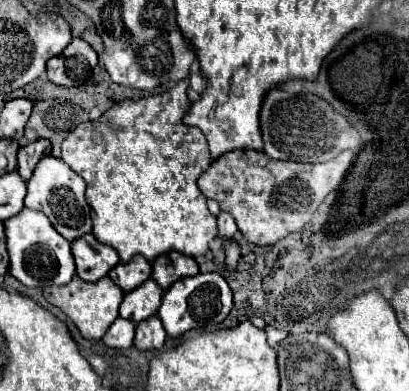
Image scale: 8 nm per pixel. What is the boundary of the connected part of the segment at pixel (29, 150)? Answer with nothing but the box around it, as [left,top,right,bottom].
[18,140,50,180]

